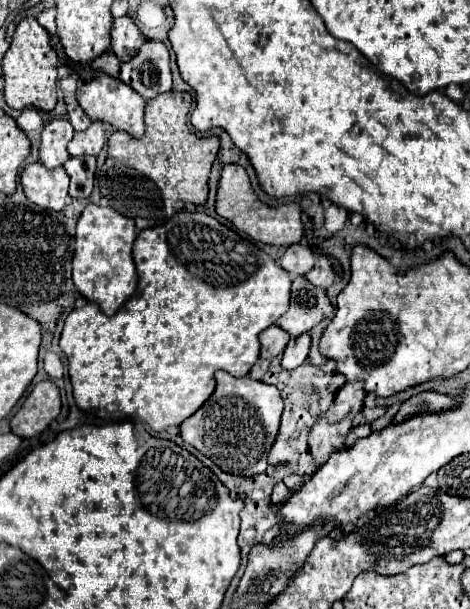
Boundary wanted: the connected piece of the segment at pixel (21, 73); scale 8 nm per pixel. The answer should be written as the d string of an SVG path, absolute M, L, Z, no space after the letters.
M24 17L12 37L10 49L2 61L4 77L4 101L12 109L36 107L40 111L52 111L56 105L56 63L58 55L50 45L50 35L38 25L36 17Z

